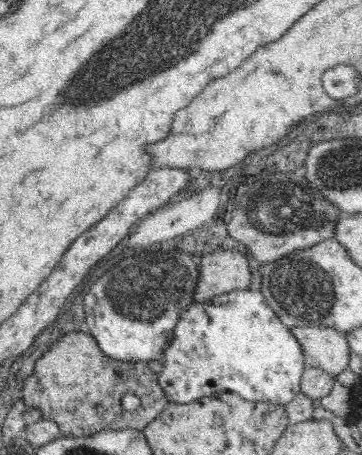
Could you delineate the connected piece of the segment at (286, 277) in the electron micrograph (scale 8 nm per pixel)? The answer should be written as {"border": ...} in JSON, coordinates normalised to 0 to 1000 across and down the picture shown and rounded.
{"border":[[[823,549],[735,580],[715,640],[785,716],[801,723],[870,714],[923,721],[923,705],[912,697],[912,679],[928,657],[917,604],[901,600],[878,578],[840,565],[829,569]]]}

